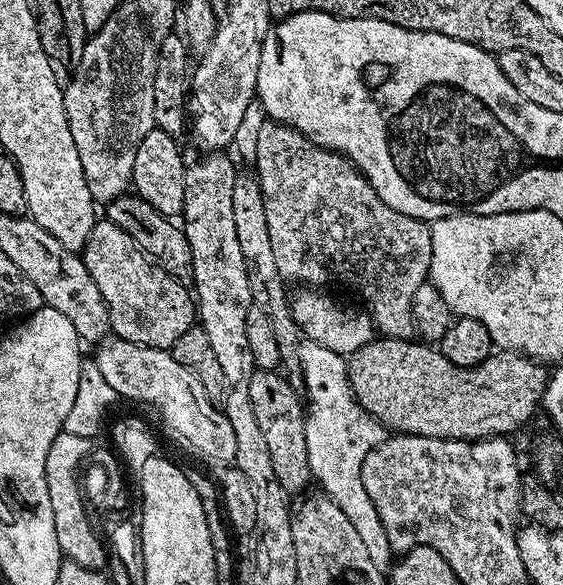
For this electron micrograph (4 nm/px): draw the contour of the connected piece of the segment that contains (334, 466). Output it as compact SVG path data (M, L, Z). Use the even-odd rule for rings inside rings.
M311 341L301 342L300 355L302 373L305 375L306 453L313 480L317 484L320 482L324 486L321 487L323 494L331 497L338 509L350 517L350 525L354 525L354 530L362 537L370 557L374 557L374 565L387 568L394 552L388 544L386 528L378 517L378 509L362 483L362 465L368 454L384 443L386 429L375 417L366 413L366 409L362 409L352 392L345 356Z

